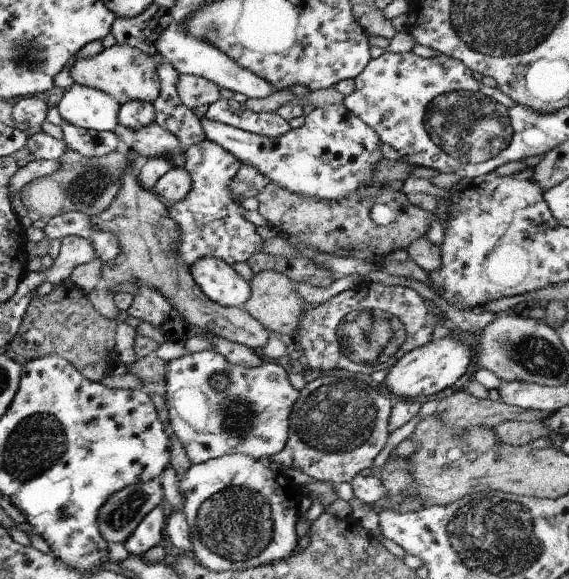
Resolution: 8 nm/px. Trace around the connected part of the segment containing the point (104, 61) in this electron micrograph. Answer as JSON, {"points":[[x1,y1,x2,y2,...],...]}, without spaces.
{"points":[[113,44,109,48,103,48,99,54,91,58,71,60,68,64,69,76,73,78,74,83,109,94,119,104,125,104,129,100,143,100,143,102,151,103,158,95,160,87,159,76,155,72,157,62,163,62,157,52,149,56,135,47]]}

